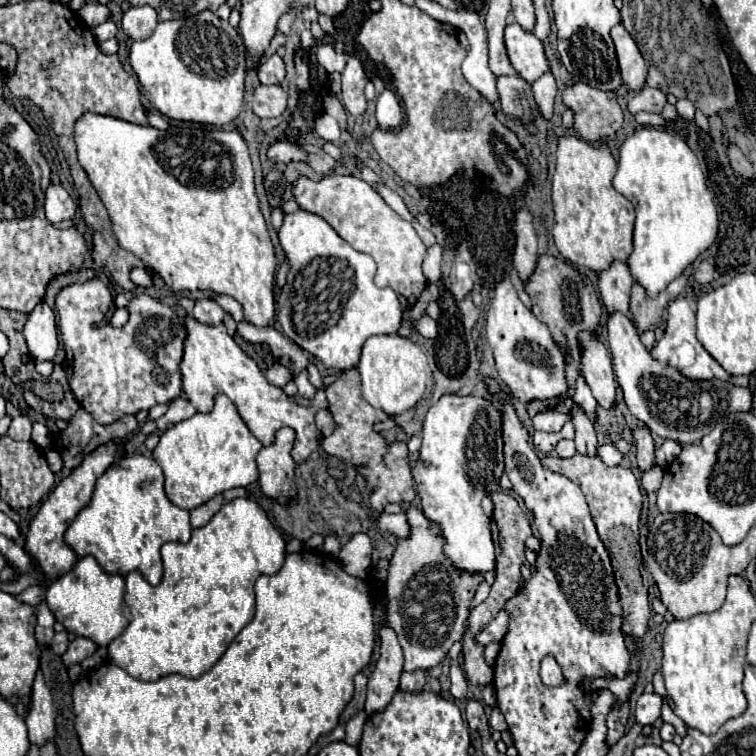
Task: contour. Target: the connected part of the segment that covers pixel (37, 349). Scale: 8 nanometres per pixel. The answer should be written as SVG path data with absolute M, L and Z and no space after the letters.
M42 301L28 315L24 325L24 339L34 361L52 361L58 349L58 331L54 311Z

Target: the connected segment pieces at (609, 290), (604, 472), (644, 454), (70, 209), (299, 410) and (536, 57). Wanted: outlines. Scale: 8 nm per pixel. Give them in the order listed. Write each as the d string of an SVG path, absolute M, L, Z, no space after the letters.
M612 261L612 265L610 265L608 269L604 269L604 271L598 273L598 291L600 291L600 297L602 297L604 305L608 307L608 311L610 311L610 309L622 309L622 313L626 313L626 315L630 317L626 305L628 305L628 301L630 301L632 283L634 283L634 279L630 277L630 271L626 269L626 265L624 265L622 261Z
M576 453L574 457L568 457L568 459L546 455L546 457L542 457L542 465L550 471L570 477L574 483L580 485L580 489L586 497L586 503L590 507L592 519L598 527L598 535L602 537L606 549L610 551L614 575L616 575L618 589L620 589L620 601L624 607L622 629L624 629L624 633L632 635L634 639L640 639L648 629L648 619L650 619L652 607L648 601L648 591L644 589L644 583L642 583L640 559L636 555L636 553L640 553L638 525L640 525L640 511L642 511L642 493L640 493L638 479L626 467L620 467L620 465L606 467L598 455L588 457L588 455Z
M638 427L634 431L634 443L636 443L636 459L638 459L638 469L648 471L656 465L654 457L654 441L650 437L650 431L646 427Z
M50 185L46 189L46 217L50 223L72 219L76 213L76 203L62 185Z
M186 315L182 319L186 327L186 339L184 339L184 355L180 361L180 375L182 375L182 391L186 393L188 401L200 411L208 413L214 407L214 395L224 393L230 397L230 401L236 405L240 417L252 431L256 439L260 439L264 445L270 445L274 441L274 429L280 429L282 425L290 425L296 431L296 441L292 449L292 457L296 461L306 459L314 449L318 449L318 435L314 415L320 409L326 409L325 389L317 390L313 398L313 406L304 407L294 403L282 389L270 385L258 365L236 345L236 341L226 333L224 323L220 325L204 325L198 323L192 315Z
M506 25L504 45L512 67L528 83L534 83L542 73L550 71L550 63L544 55L542 41L538 41L534 33L526 33L520 25Z

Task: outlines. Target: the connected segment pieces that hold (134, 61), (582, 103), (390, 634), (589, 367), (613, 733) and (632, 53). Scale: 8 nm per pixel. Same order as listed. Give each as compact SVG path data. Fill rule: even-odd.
M202 11L194 17L178 21L160 21L152 37L134 41L130 47L130 65L138 75L146 99L162 115L178 121L196 121L222 127L234 121L244 105L244 77L246 77L246 51L240 33L212 11Z
M576 83L564 89L562 99L566 107L576 111L574 129L586 141L608 139L622 127L622 109L612 91Z
M388 623L380 625L380 659L368 677L366 687L366 713L376 713L390 703L390 697L398 691L398 677L402 673L402 647L394 629Z
M592 331L578 333L578 345L582 351L582 375L598 401L604 409L614 405L616 397L616 381L612 373L612 357L602 339Z
M628 705L614 707L614 711L608 713L608 737L606 737L608 745L614 745L624 735L624 727L626 727L628 717L630 717Z
M616 25L612 29L612 39L616 45L616 57L618 57L622 83L632 91L642 89L646 85L646 61L640 49L636 47L634 39L622 25Z

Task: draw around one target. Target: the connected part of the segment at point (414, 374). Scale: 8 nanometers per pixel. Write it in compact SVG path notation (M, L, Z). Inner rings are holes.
M374 335L366 341L360 355L362 395L374 407L388 415L400 415L416 405L426 391L426 355L422 349L398 335Z

